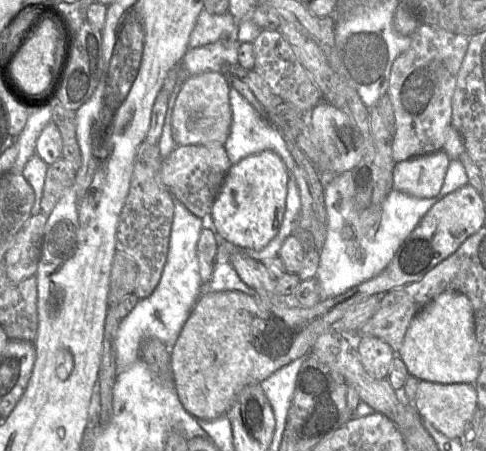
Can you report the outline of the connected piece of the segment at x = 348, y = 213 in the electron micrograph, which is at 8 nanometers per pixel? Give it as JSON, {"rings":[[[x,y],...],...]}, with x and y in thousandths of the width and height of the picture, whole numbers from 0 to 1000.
{"rings":[[[928,353],[909,417],[895,437],[860,439],[807,419],[784,455],[735,466],[720,439],[720,379],[665,386],[660,392],[671,459],[671,528],[648,612],[660,663],[700,654],[784,605],[883,463],[918,432],[965,408],[955,366],[944,353]]]}

